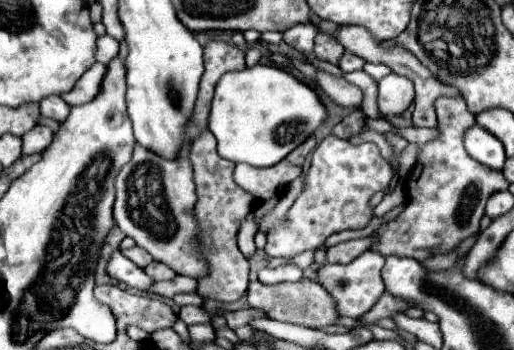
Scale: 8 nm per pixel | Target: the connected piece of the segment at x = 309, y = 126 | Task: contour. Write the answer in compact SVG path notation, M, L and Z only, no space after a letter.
M256 63L254 67L246 67L242 71L226 73L218 85L212 99L212 111L208 117L208 127L218 139L218 155L234 161L234 163L248 163L252 167L272 167L280 163L288 153L292 153L300 143L316 133L320 125L328 119L328 111L314 89L306 83L298 81L292 73Z

